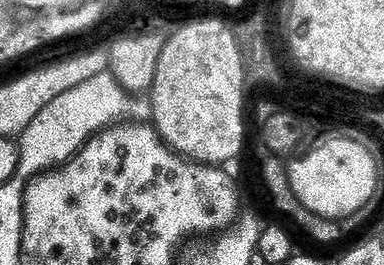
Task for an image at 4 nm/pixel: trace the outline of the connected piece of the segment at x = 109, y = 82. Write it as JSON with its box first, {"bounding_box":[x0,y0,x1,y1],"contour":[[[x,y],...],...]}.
{"bounding_box":[17,71,133,176],"contour":[[[108,71],[61,94],[51,104],[47,104],[37,114],[35,120],[21,132],[17,142],[17,150],[21,157],[18,173],[24,176],[25,173],[35,169],[45,172],[51,166],[65,165],[95,136],[124,121],[127,112],[133,108],[131,102],[133,102],[132,97]]]}

